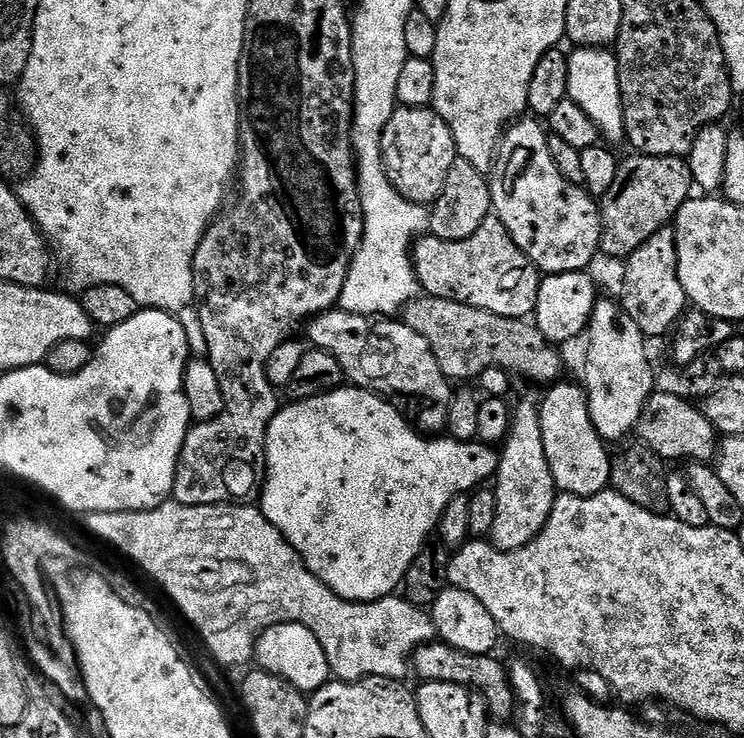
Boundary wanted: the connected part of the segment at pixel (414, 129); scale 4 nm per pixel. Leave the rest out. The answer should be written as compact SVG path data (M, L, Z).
M397 107L390 122L386 122L386 130L382 134L384 169L394 190L398 190L398 194L411 204L435 204L438 194L442 194L442 186L446 186L450 166L454 166L457 158L454 134L450 134L450 126L442 122L435 108Z

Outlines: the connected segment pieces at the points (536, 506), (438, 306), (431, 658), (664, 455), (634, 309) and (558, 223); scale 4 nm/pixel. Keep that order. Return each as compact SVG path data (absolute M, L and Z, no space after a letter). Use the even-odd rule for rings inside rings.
M535 399L524 400L520 405L515 405L512 426L508 430L500 465L494 477L494 491L498 514L494 514L494 530L490 537L493 546L503 552L513 552L536 540L552 516L558 489L554 474L550 474L550 462L546 462L546 446L542 446L540 409Z
M424 294L403 309L402 322L430 344L434 358L438 358L438 366L442 366L442 374L449 381L472 382L491 368L500 368L513 377L521 376L543 386L551 386L563 377L560 375L564 372L564 364L556 353L559 351L550 346L535 323L527 319L502 318L462 302Z
M443 642L424 644L416 651L414 657L414 672L424 682L450 682L458 686L466 686L478 692L488 707L489 717L496 722L508 722L517 715L518 705L516 694L512 689L512 682L508 677L508 669L502 663L496 661L495 655L479 656L478 654L466 654L462 650L452 648Z
M657 390L646 402L642 418L638 418L635 435L639 443L645 444L665 462L684 460L693 464L708 464L715 461L718 451L716 427L706 418L706 414L693 401L684 399L675 391Z
M669 226L658 230L654 238L642 242L642 246L638 246L638 250L634 250L634 254L623 261L622 268L624 289L618 295L618 303L624 313L646 338L664 336L668 331L669 335L679 325L690 304L686 290L679 281L678 246L674 228Z
M521 118L504 133L494 171L490 176L492 186L492 210L506 226L510 238L534 262L544 274L583 272L600 252L600 239L604 233L604 220L600 216L600 204L588 193L587 188L571 184L554 166L554 158L548 145L549 133L536 118Z

